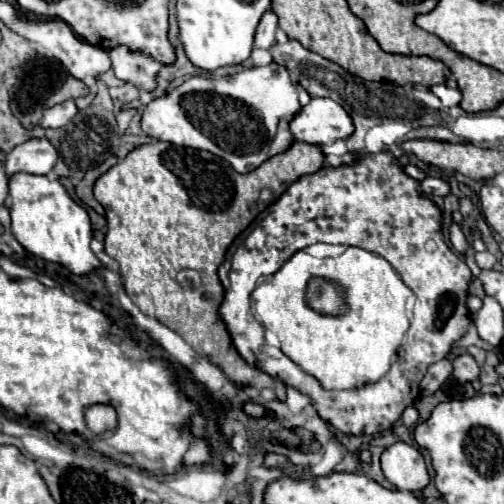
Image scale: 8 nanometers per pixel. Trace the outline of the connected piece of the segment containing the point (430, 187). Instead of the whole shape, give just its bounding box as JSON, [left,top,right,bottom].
[420,177,450,197]

